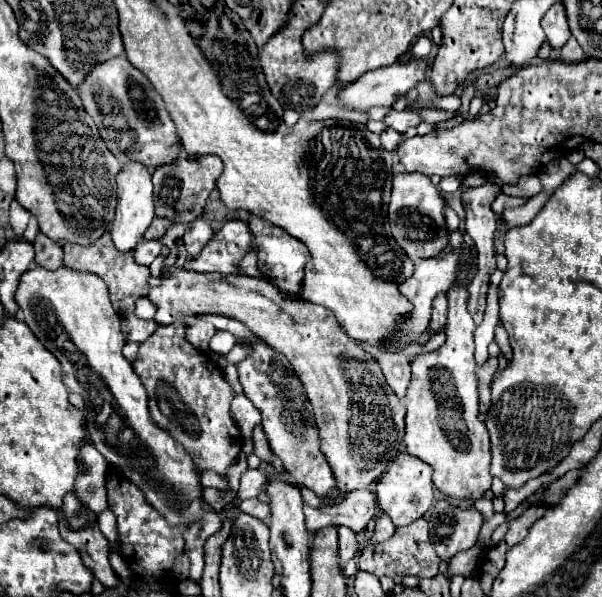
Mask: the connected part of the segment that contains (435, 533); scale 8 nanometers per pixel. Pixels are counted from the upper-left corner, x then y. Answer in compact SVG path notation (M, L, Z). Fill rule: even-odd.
M440 500L430 518L430 536L442 562L476 544L482 526L482 514L474 508L460 510L450 500Z

